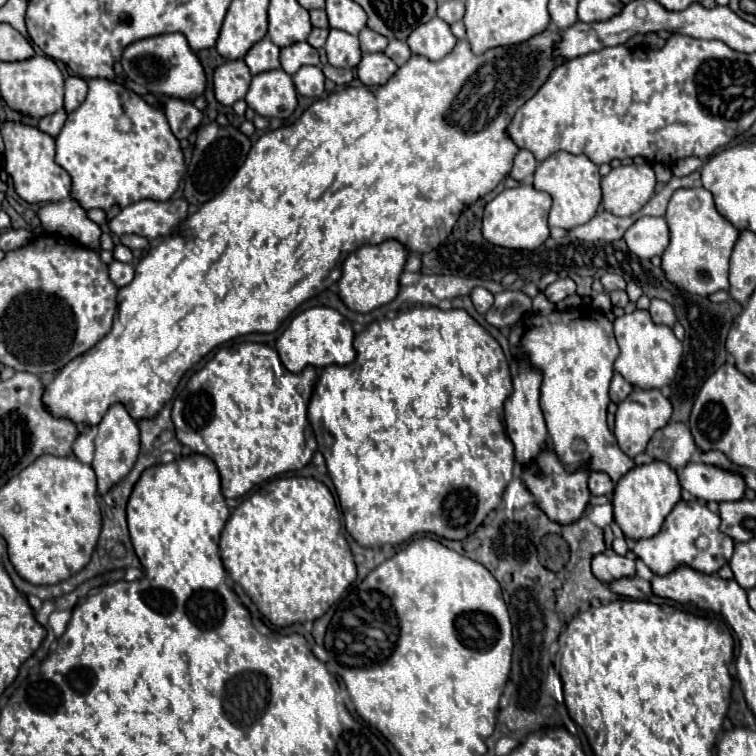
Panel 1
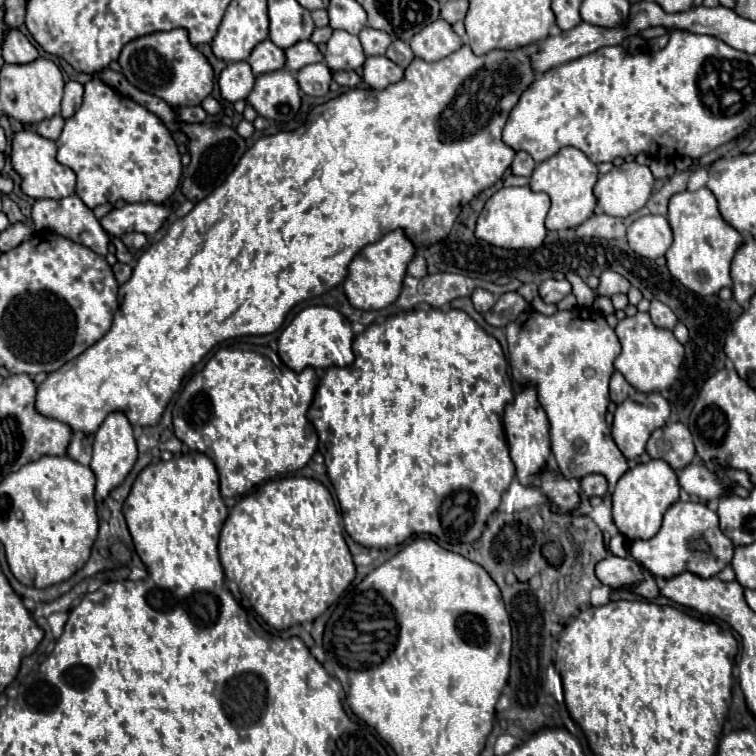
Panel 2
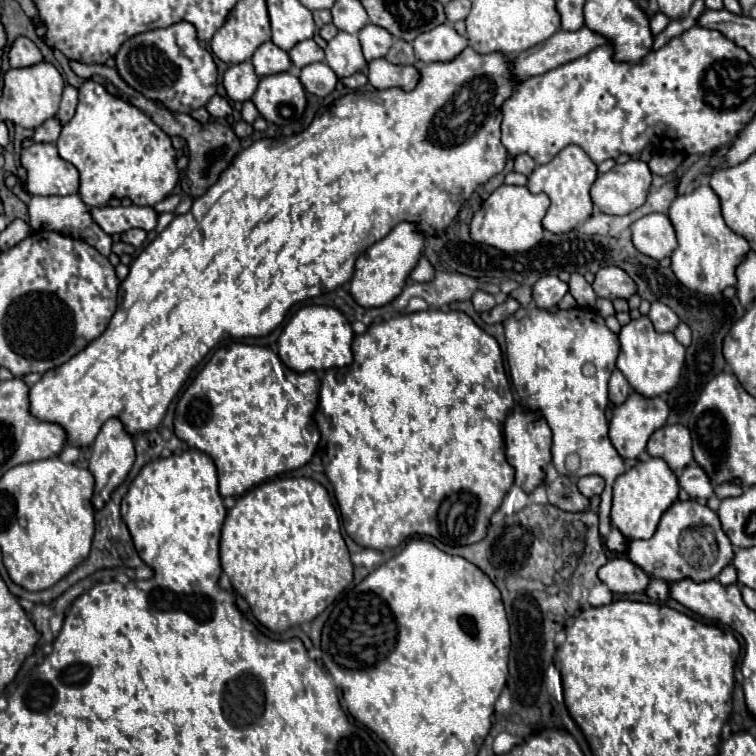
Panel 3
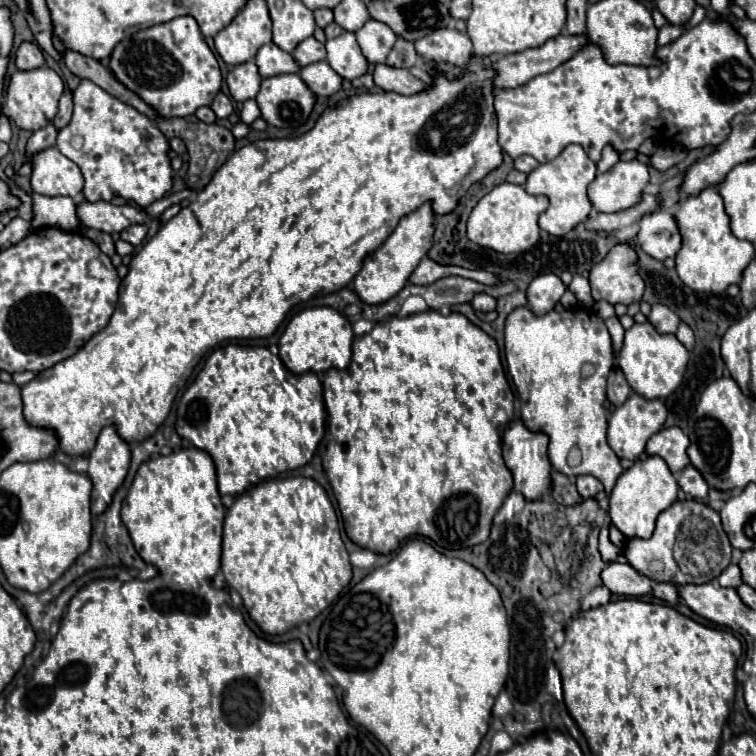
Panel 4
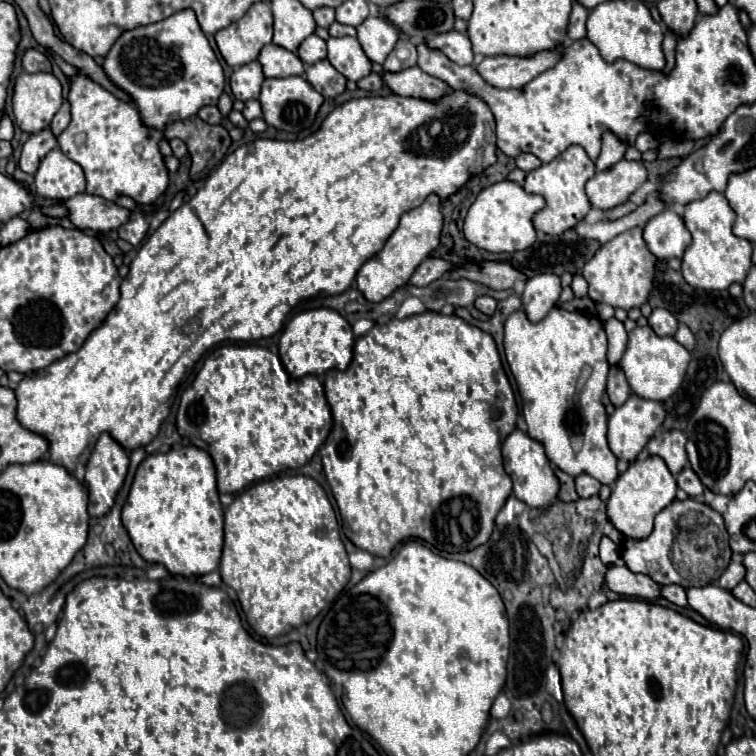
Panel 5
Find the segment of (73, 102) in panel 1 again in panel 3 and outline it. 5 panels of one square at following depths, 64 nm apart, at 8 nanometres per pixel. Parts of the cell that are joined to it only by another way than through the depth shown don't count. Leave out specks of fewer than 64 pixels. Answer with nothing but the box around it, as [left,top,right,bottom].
[56,84,78,124]

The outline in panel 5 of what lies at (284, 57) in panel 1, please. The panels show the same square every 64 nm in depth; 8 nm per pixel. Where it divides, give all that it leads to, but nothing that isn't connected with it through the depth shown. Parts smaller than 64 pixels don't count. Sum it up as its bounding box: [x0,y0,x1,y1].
[296,34,326,64]

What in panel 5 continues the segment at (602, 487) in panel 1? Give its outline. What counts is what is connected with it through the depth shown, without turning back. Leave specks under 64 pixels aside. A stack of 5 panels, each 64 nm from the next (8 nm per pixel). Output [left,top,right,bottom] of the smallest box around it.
[576,474,601,498]

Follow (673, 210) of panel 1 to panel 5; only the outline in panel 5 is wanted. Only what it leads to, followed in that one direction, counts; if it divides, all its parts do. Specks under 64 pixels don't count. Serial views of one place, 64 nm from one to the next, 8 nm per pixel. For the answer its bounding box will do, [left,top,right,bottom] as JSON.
[682,192,752,290]

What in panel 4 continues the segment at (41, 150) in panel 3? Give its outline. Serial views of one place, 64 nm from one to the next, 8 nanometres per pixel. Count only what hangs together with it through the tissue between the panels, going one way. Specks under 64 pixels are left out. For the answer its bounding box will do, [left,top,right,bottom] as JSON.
[30,148,84,198]

